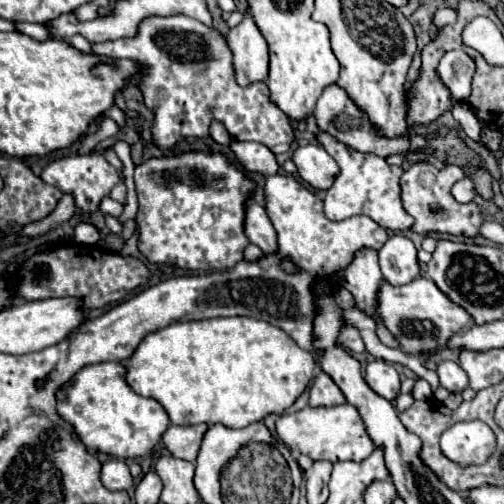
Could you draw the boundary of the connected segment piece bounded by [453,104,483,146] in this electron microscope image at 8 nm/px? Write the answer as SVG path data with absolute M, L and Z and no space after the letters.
M457 104L457 106L453 108L453 116L455 116L455 120L459 122L461 130L465 132L465 136L471 138L471 140L475 140L479 146L483 146L483 142L481 142L483 122L475 116L475 110L473 110L471 106L467 106L467 104Z

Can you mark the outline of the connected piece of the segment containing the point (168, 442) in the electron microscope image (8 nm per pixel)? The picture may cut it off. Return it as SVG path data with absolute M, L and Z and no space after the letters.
M195 424L195 426L169 426L163 434L163 444L175 458L193 462L197 458L201 438L209 426L207 424Z

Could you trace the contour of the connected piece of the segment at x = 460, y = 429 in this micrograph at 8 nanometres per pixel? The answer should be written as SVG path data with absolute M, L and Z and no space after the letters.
M479 420L459 422L443 432L441 452L457 464L483 464L495 450L495 434Z

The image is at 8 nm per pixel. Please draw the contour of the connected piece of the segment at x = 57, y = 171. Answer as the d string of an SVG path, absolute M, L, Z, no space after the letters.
M85 154L85 156L67 156L67 158L59 158L55 162L51 162L43 172L41 172L41 180L59 188L61 192L69 192L75 194L75 204L81 210L97 210L99 200L103 196L109 196L111 188L115 184L119 184L121 176L117 172L117 168L113 168L103 156L99 154Z

